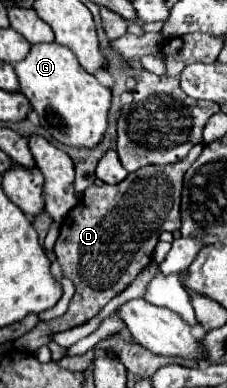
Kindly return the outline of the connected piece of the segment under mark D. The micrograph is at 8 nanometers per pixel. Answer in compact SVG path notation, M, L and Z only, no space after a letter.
M195 144L191 152L175 164L143 166L119 184L89 186L85 190L83 200L63 218L55 244L57 262L61 264L63 276L73 282L75 294L63 316L39 322L31 332L17 338L17 350L33 354L37 348L51 342L49 336L53 332L63 332L87 322L135 280L135 276L151 262L159 234L165 230L179 230L183 176L193 160L199 158L203 146L205 144Z

